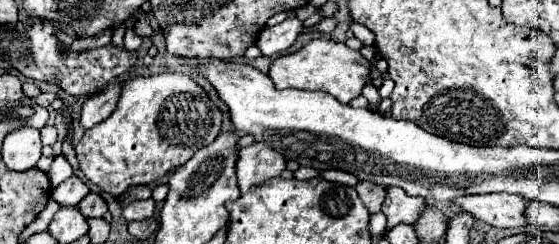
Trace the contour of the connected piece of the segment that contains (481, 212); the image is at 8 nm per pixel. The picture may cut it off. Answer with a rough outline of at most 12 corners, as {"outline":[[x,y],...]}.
{"outline":[[518,194],[460,196],[462,212],[494,226],[524,226]]}

